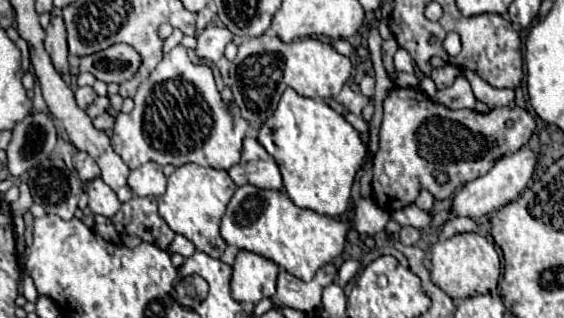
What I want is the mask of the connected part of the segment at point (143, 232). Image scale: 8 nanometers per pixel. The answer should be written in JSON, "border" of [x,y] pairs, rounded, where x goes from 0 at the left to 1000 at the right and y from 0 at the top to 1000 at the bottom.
{"border":[[[234,619],[216,645],[216,689],[202,689],[206,720],[223,739],[248,745],[255,764],[273,764],[287,789],[309,758],[309,726],[298,701],[280,676],[277,626],[273,619]]]}

